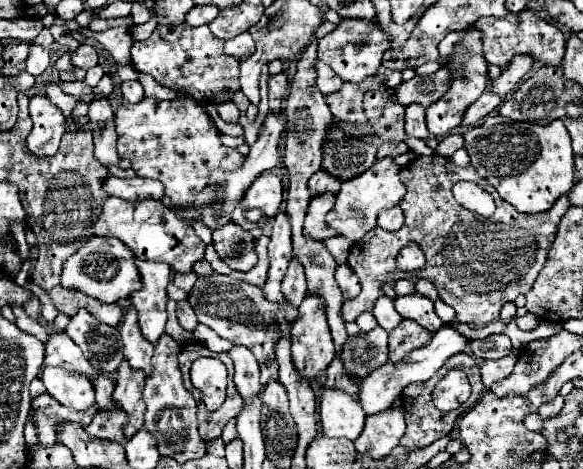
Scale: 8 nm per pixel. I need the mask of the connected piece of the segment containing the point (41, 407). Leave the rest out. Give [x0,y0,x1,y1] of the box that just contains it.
[30,392,96,446]

